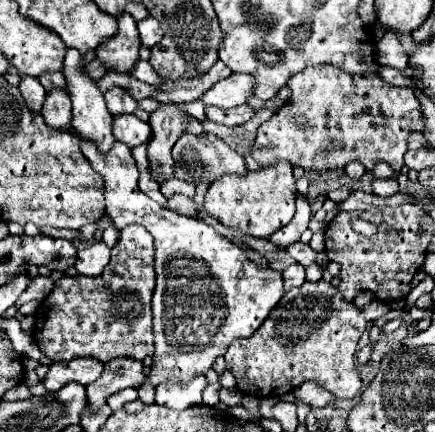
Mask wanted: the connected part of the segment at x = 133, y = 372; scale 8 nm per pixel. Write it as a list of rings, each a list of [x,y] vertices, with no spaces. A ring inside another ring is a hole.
[[[112,359],[112,363],[104,365],[104,373],[100,379],[86,387],[88,391],[88,407],[98,411],[106,405],[106,399],[126,387],[140,387],[146,379],[142,361],[134,359]]]

